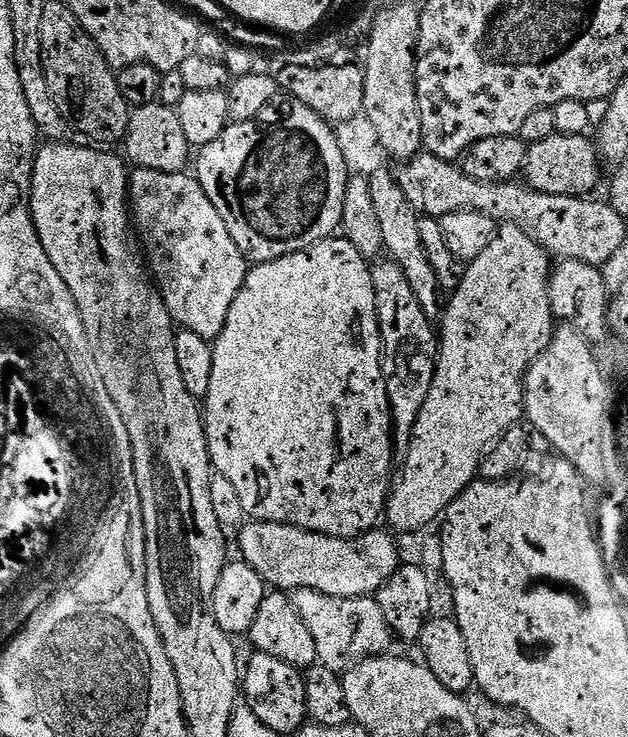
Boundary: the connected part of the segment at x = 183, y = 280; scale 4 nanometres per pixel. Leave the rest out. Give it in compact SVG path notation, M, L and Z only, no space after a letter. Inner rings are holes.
M145 168L131 173L130 212L147 267L173 321L215 342L250 271L248 258L230 238L222 214L206 198L206 190L202 190L195 175Z

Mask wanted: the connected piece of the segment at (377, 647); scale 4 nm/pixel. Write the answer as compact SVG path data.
M298 588L291 597L298 614L302 614L302 622L306 622L306 630L310 630L314 638L317 661L330 670L343 674L356 665L357 658L368 660L393 651L392 628L372 596L331 596L318 590Z

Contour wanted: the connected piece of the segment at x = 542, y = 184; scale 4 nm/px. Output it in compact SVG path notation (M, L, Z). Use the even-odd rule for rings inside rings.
M551 134L545 140L540 140L536 145L527 149L527 160L524 164L523 175L528 175L526 180L527 187L542 195L568 195L587 197L600 184L600 164L602 157L598 151L597 145L588 141L587 135L564 136Z

